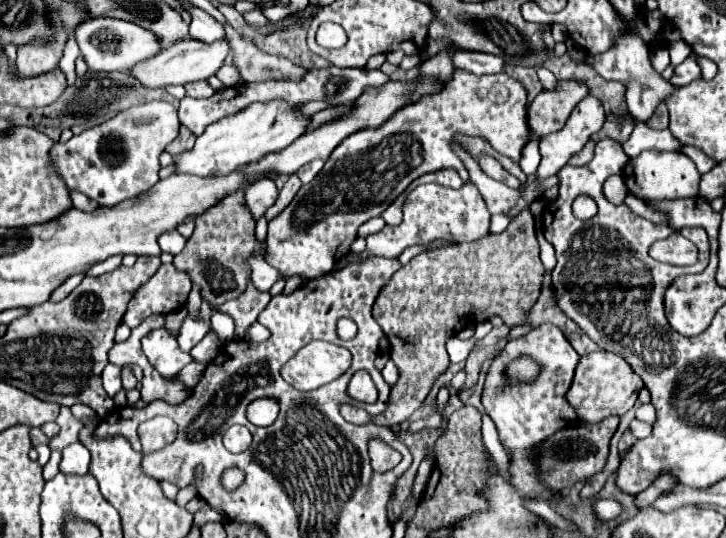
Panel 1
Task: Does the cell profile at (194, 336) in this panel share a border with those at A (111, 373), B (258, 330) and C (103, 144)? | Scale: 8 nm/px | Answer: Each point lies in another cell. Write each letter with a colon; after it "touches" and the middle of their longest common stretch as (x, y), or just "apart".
A: apart
B: apart
C: apart

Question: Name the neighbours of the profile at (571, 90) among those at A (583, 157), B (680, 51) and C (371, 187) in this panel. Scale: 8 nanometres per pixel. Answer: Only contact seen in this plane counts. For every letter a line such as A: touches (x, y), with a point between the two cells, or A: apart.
A: apart
B: apart
C: touches (526, 121)

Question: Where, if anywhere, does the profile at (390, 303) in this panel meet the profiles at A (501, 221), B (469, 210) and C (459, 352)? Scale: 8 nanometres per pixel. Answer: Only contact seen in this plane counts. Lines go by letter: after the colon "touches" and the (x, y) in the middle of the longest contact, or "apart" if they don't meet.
A: touches (504, 229)
B: touches (468, 241)
C: touches (446, 349)

